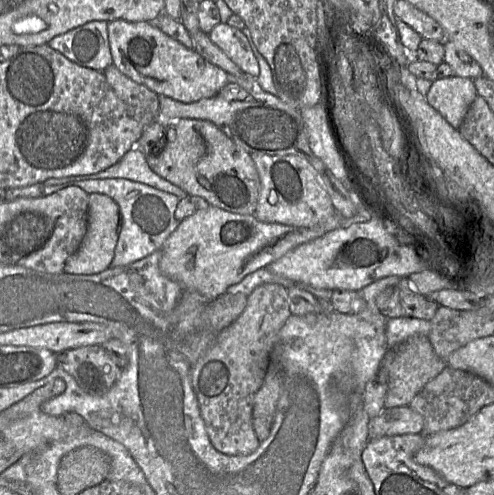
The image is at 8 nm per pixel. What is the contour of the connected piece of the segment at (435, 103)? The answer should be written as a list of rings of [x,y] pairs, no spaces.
[[[457,75],[433,81],[425,95],[427,102],[456,129],[476,97],[473,79]]]

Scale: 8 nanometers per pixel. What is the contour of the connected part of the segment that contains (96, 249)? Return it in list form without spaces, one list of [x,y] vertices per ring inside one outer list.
[[[89,194],[86,234],[78,250],[66,260],[64,272],[97,274],[110,267],[118,241],[119,228],[120,213],[117,203],[105,194]]]

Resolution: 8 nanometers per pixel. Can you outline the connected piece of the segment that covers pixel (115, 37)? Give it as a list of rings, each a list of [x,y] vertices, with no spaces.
[[[123,19],[110,21],[108,38],[113,65],[159,96],[192,103],[216,95],[228,83],[227,72],[209,62],[194,48],[188,48],[165,34],[153,22],[130,22]]]

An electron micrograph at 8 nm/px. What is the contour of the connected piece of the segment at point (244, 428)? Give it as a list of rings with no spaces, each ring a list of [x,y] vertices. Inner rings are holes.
[[[264,283],[248,295],[243,312],[219,333],[216,343],[196,363],[191,383],[196,394],[200,416],[207,436],[214,448],[226,455],[239,456],[254,452],[261,443],[253,428],[253,400],[261,387],[269,363],[269,355],[276,344],[276,335],[289,317],[288,287],[278,283]]]

